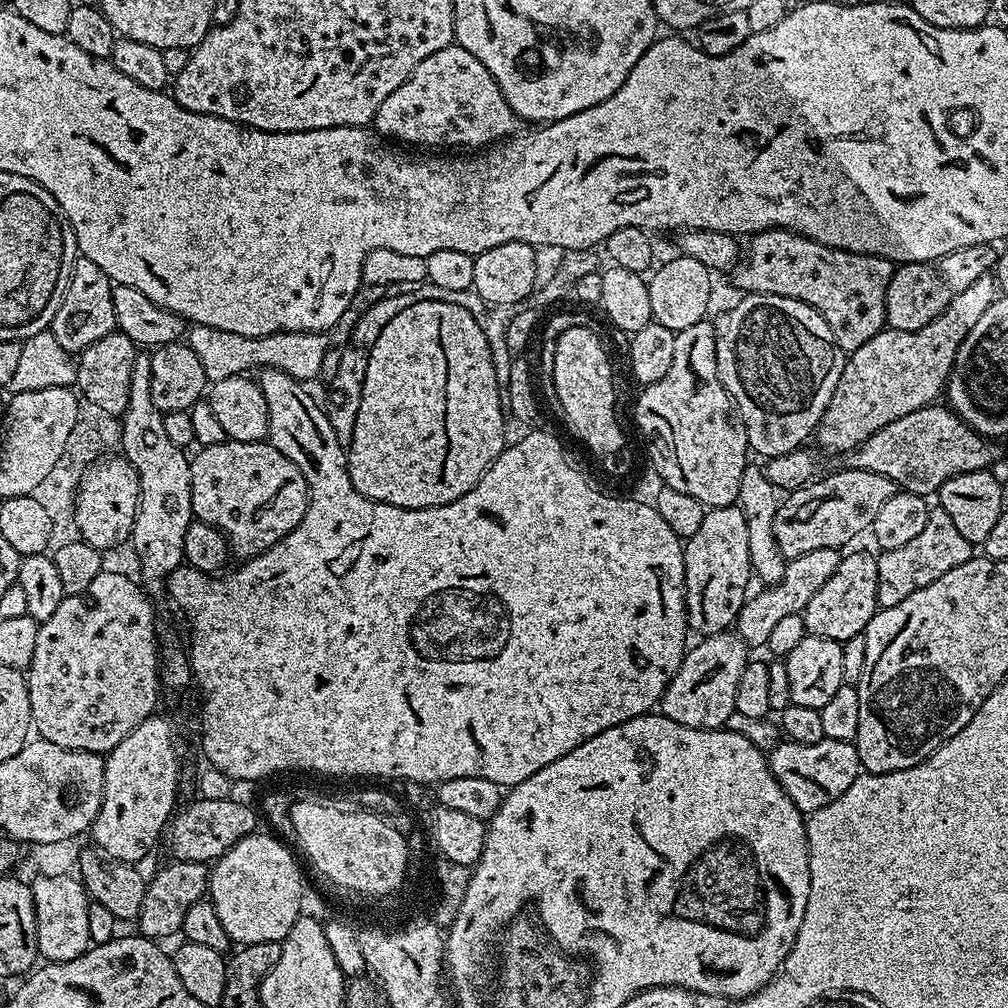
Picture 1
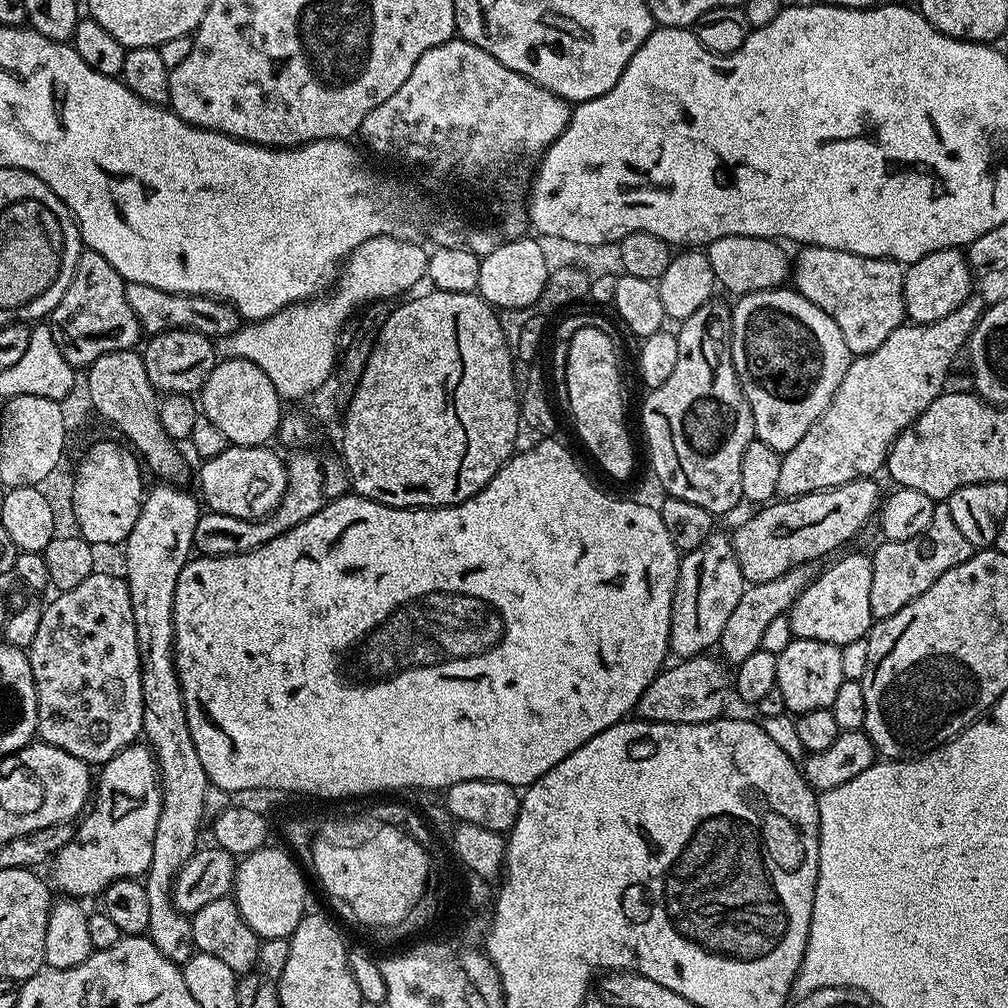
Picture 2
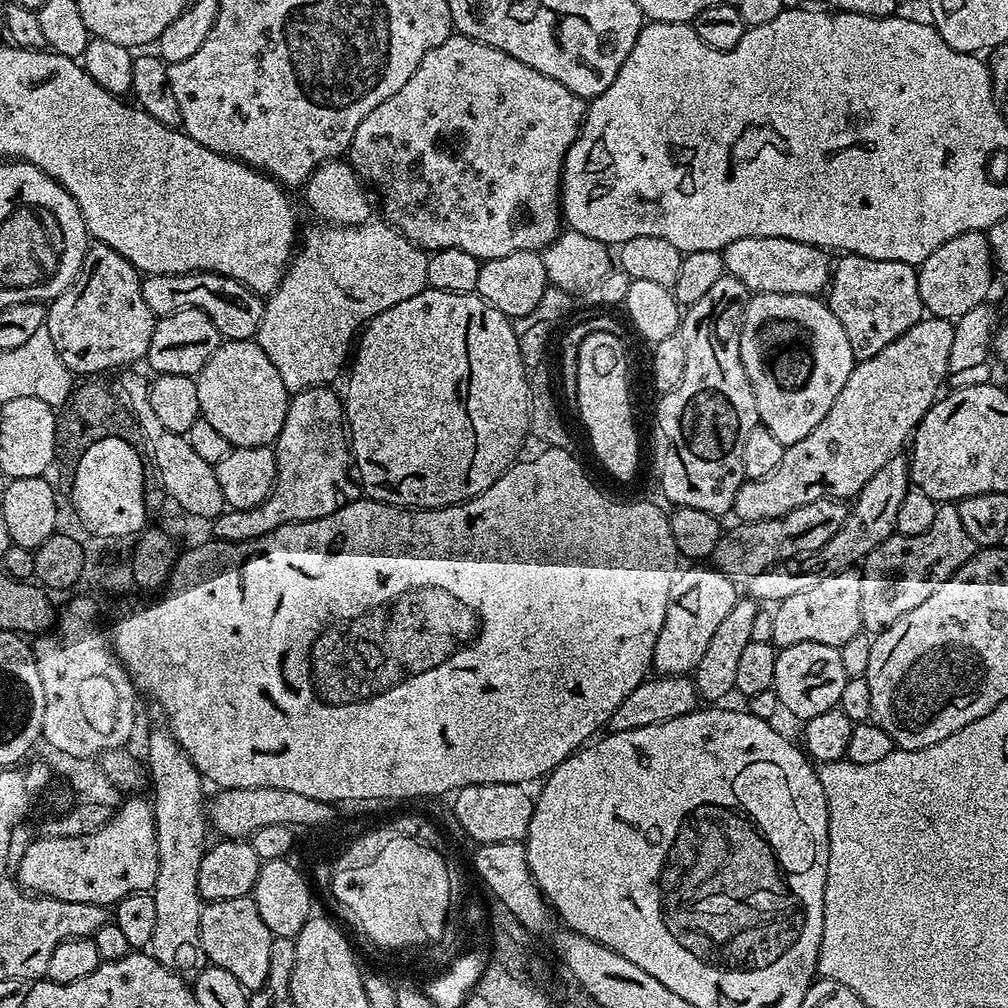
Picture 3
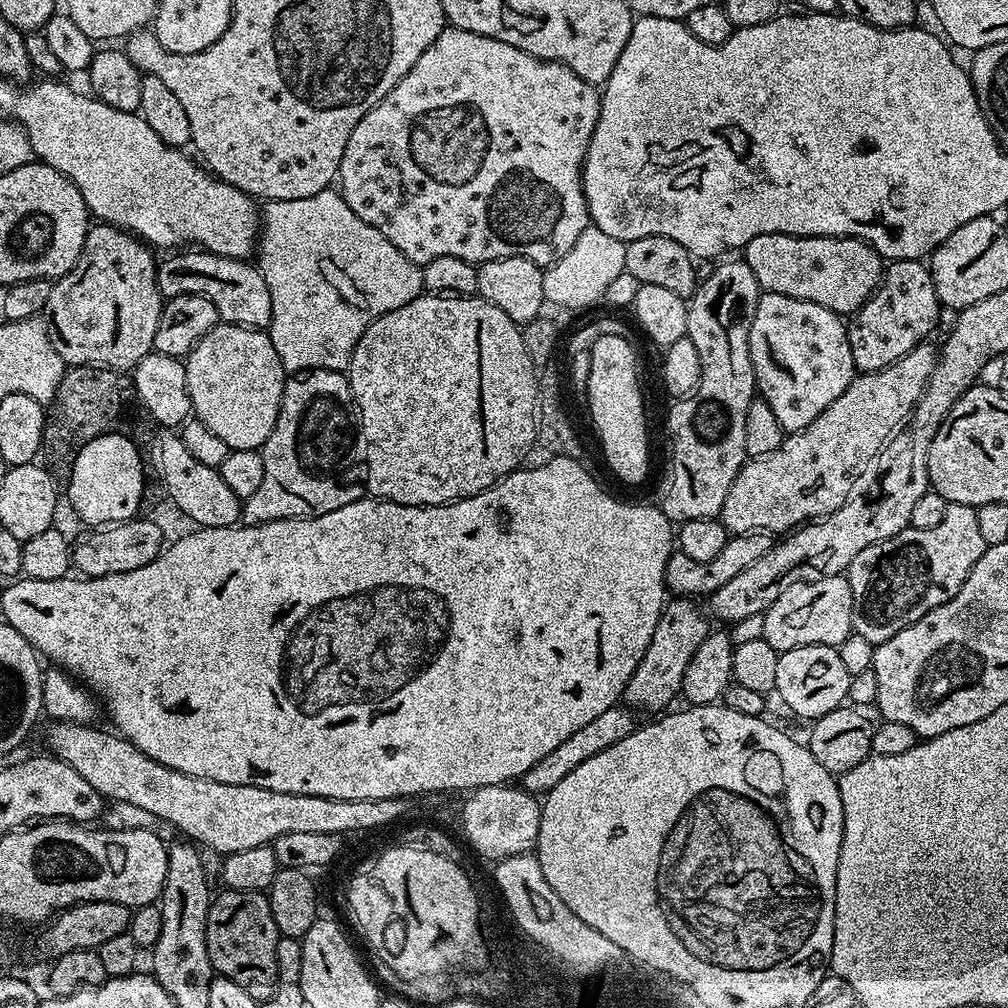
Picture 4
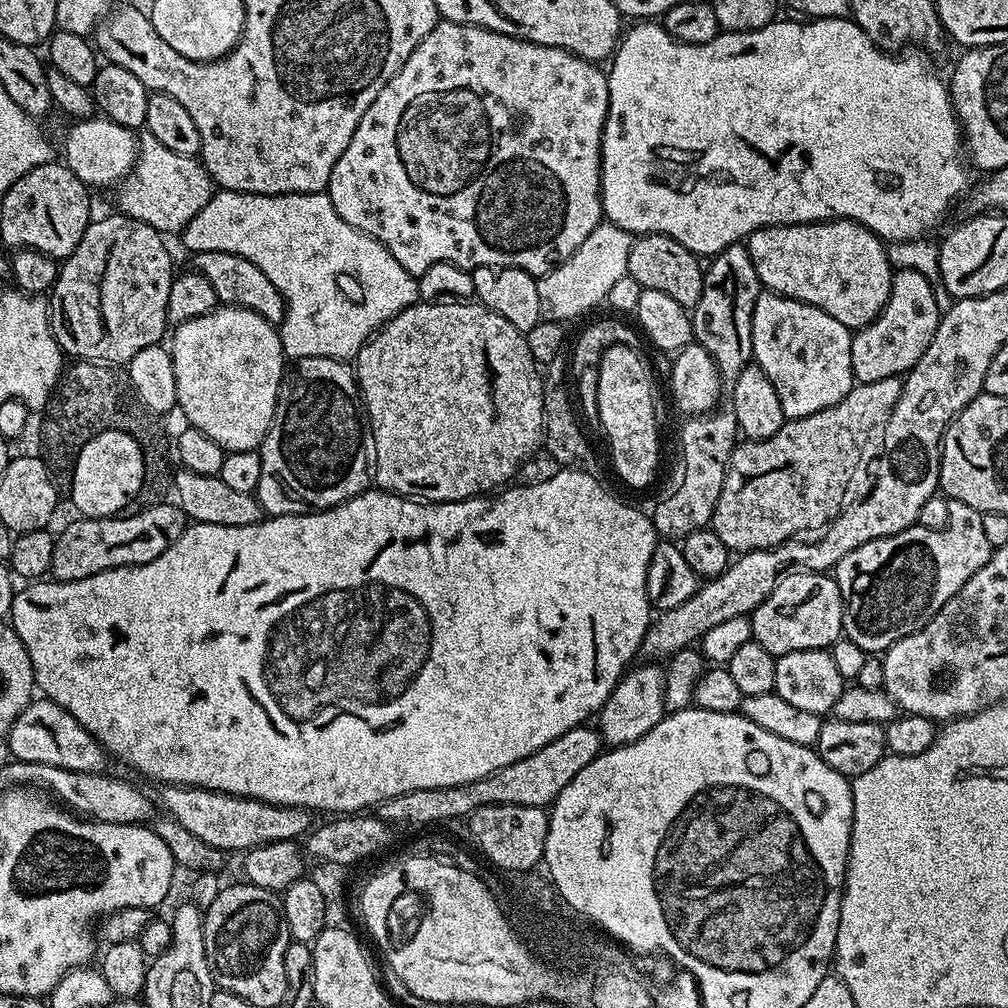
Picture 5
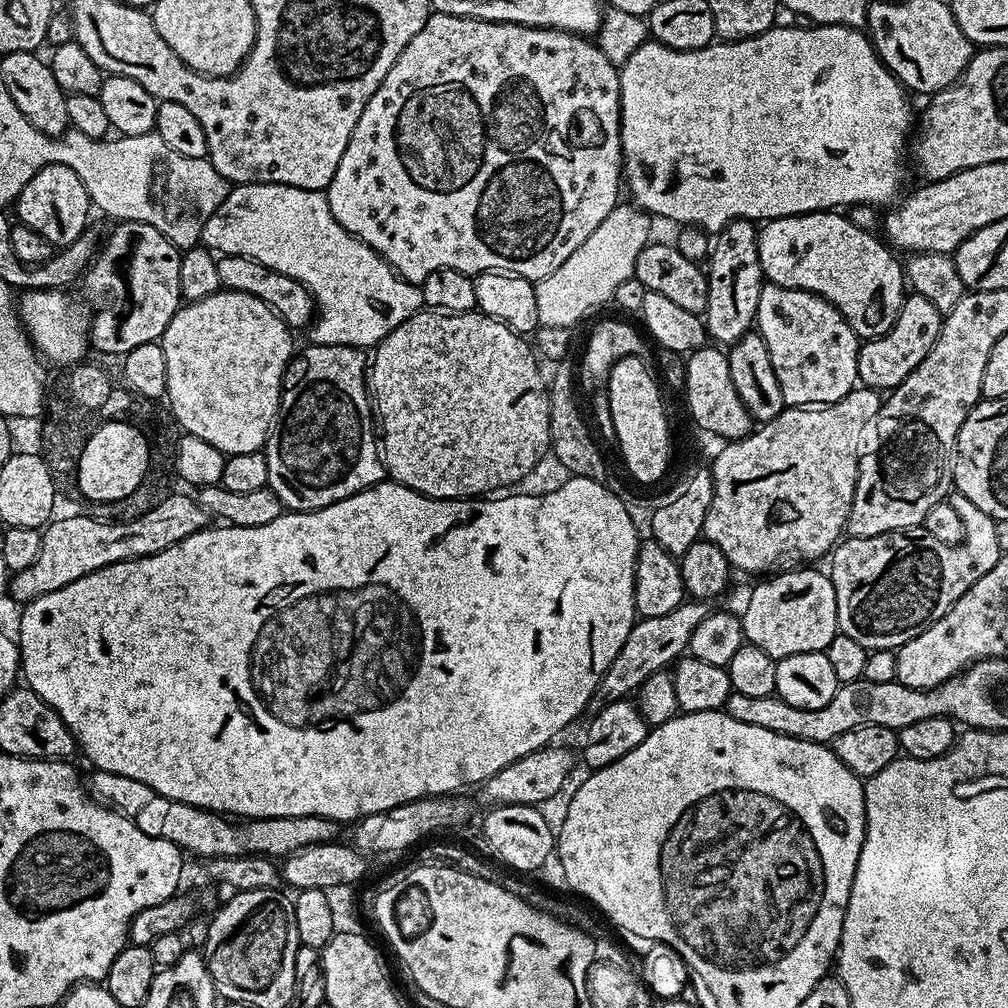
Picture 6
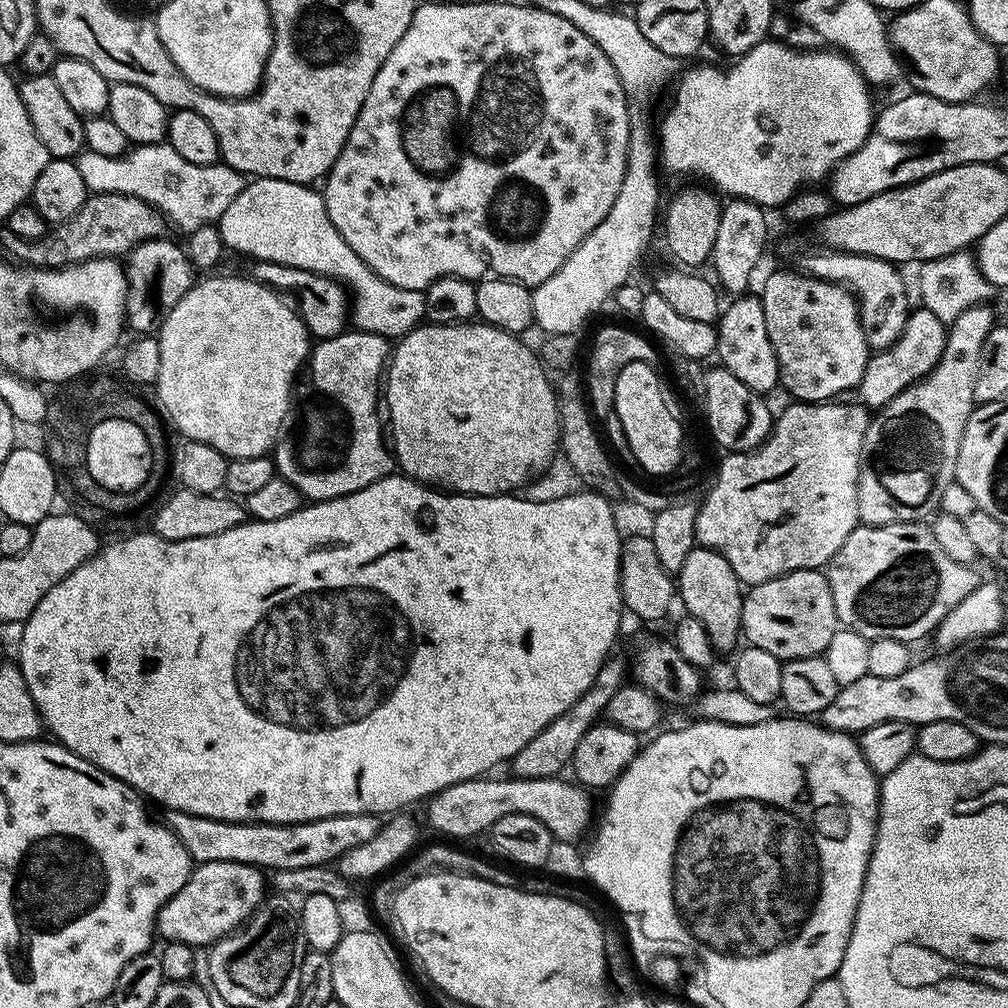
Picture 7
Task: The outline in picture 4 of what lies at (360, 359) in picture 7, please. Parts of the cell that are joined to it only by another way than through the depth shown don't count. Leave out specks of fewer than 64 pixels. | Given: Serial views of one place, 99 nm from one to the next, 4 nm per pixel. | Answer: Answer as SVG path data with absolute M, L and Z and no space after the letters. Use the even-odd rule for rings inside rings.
M308 368L305 372L291 373L284 381L284 393L282 394L282 402L280 403L280 413L274 422L274 430L270 430L270 438L266 438L262 455L264 458L264 473L262 474L262 486L258 486L258 490L254 490L254 494L250 494L242 504L242 520L244 524L265 524L266 522L274 522L275 520L302 520L313 516L321 516L327 512L338 510L342 506L346 506L355 500L363 500L366 496L366 488L363 483L360 484L344 484L344 475L351 470L362 456L362 441L358 435L358 420L354 415L354 401L352 391L348 385L348 377L344 372L335 372L334 370L326 370L325 368Z

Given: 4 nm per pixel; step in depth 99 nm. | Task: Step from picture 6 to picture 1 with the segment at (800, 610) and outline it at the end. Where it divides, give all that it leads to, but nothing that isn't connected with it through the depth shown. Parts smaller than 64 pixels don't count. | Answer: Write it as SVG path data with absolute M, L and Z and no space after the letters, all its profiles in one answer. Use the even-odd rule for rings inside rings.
M852 552L849 556L848 553L841 555L838 570L834 570L834 574L830 574L826 586L822 586L822 590L818 590L818 594L814 594L814 598L810 598L810 602L804 607L802 615L806 622L808 635L841 642L861 635L870 622L870 618L878 611L877 594L878 566L876 565L876 556L868 552Z

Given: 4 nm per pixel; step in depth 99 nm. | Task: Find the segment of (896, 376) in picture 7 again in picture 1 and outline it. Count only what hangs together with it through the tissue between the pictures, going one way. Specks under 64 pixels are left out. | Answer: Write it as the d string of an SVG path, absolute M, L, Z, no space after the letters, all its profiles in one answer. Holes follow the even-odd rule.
M768 228L765 232L755 233L747 244L743 249L742 259L734 269L736 284L741 288L741 293L765 292L806 302L806 306L818 310L818 314L826 318L826 326L830 326L830 334L834 334L834 342L838 342L838 346L846 354L858 350L858 346L866 346L870 338L885 331L888 323L886 292L894 271L893 261L881 256L867 256L857 252L847 252L841 248L831 248L814 242L809 236L787 232L784 228Z

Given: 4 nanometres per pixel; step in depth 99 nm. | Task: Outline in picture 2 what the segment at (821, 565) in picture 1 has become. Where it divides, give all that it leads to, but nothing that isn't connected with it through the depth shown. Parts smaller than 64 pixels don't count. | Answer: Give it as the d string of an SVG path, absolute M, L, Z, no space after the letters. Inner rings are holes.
M799 564L798 567L770 582L748 584L745 587L742 598L738 598L738 606L734 606L730 619L726 621L726 630L722 630L722 638L718 645L719 655L729 665L735 666L746 662L750 654L761 651L762 633L766 630L767 624L774 618L785 615L794 601L807 590L814 579L812 570L814 570L812 564Z

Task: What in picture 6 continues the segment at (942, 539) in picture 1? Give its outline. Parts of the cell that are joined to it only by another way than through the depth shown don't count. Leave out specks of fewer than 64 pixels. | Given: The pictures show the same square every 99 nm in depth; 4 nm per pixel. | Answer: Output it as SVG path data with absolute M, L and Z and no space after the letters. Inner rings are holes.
M950 492L946 501L964 526L960 544L940 542L923 526L877 536L848 536L837 543L830 560L840 568L831 569L830 575L836 595L836 627L843 635L869 650L889 647L892 641L888 640L910 642L938 622L982 574L994 570L1004 554L998 546L996 521L960 492ZM956 560L962 570L956 570Z

